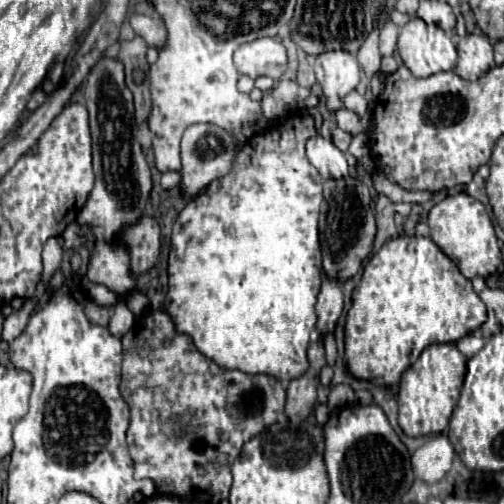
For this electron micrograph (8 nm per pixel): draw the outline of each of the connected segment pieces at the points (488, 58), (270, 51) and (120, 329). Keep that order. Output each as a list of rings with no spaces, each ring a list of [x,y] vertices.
[[[467,35],[457,45],[457,65],[455,73],[467,81],[477,81],[481,75],[485,75],[491,67],[495,67],[493,61],[493,45],[485,35]]]
[[[261,37],[243,43],[235,51],[235,65],[241,75],[249,75],[251,79],[261,75],[279,79],[287,69],[287,51],[275,37]]]
[[[115,305],[107,329],[109,329],[109,333],[113,333],[113,337],[121,339],[133,327],[133,321],[135,321],[133,311],[127,305]]]

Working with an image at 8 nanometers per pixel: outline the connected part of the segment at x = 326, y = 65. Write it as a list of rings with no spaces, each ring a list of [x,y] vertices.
[[[343,49],[319,53],[315,57],[313,69],[323,89],[325,101],[333,111],[341,107],[341,97],[351,93],[361,81],[361,67],[357,63],[357,55],[345,53]]]

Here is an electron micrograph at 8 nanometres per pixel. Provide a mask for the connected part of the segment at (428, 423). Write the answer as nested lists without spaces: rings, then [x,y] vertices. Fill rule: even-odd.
[[[453,343],[429,345],[419,359],[403,373],[399,389],[399,425],[409,437],[443,433],[449,425],[449,417],[459,399],[467,357],[459,353]]]

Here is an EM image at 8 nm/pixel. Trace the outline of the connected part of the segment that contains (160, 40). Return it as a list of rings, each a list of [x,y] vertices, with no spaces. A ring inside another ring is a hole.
[[[149,1],[137,3],[137,7],[135,7],[129,23],[131,23],[135,35],[143,37],[149,47],[161,49],[165,45],[167,29],[163,25],[161,15],[155,11],[155,7]]]

